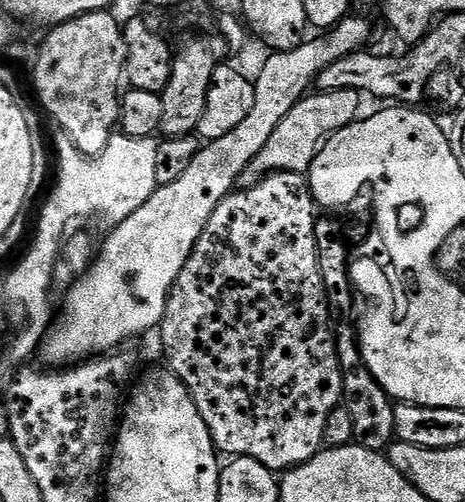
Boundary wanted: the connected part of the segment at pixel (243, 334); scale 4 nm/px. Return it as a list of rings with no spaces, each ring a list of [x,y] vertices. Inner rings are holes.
[[[276,172],[257,184],[242,186],[231,192],[222,199],[220,206],[216,206],[212,218],[208,218],[204,234],[200,234],[184,270],[180,270],[180,278],[176,278],[172,286],[160,325],[162,348],[166,351],[167,362],[170,363],[167,364],[169,371],[180,378],[192,402],[196,402],[196,410],[200,410],[204,426],[208,426],[215,449],[222,454],[227,452],[227,457],[230,458],[252,458],[275,474],[298,468],[322,451],[324,422],[328,422],[328,414],[332,414],[332,410],[336,410],[342,404],[342,371],[338,361],[334,325],[331,324],[330,300],[321,272],[320,247],[316,238],[318,227],[315,219],[316,201],[310,194],[307,177],[297,172]]]

